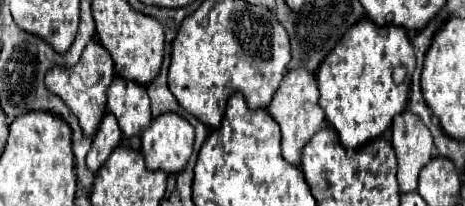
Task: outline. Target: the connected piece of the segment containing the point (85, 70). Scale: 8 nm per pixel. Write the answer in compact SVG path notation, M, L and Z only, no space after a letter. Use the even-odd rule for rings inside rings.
M89 41L79 63L69 69L65 69L65 67L49 69L45 75L45 85L53 95L61 97L65 101L65 105L73 111L73 115L79 119L83 135L91 137L91 135L95 135L95 131L105 115L107 89L113 79L115 79L115 71L113 71L113 61L111 61L109 51L99 41Z

